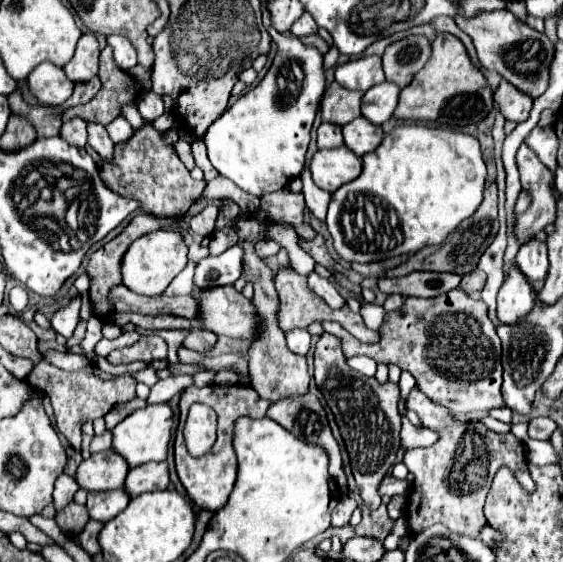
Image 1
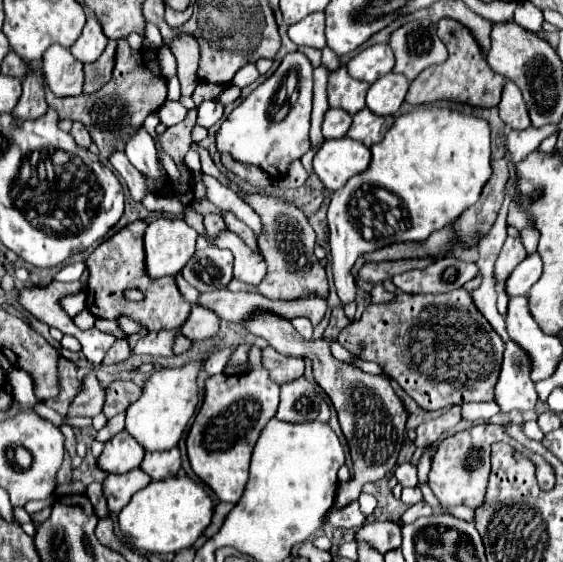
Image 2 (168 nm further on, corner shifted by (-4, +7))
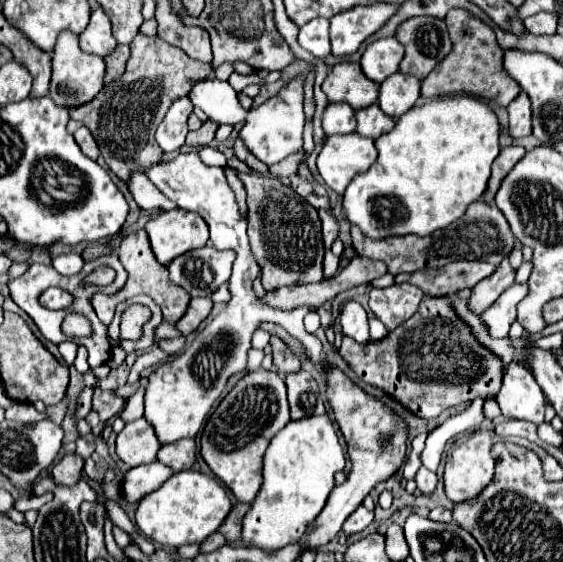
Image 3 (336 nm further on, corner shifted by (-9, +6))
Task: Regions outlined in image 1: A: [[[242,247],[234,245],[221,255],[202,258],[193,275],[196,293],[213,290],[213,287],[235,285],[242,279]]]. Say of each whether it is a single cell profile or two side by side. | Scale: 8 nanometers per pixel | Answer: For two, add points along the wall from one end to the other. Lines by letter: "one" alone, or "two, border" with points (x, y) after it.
A: one

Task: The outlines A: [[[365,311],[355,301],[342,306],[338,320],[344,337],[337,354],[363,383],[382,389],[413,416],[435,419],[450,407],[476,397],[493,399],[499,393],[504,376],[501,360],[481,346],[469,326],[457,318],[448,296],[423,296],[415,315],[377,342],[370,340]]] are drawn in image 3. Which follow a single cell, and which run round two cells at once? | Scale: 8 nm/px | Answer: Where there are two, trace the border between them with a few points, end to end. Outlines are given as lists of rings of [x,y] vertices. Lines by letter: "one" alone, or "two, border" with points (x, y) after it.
A: two, border (344, 337), (349, 336), (359, 344), (365, 344), (370, 341)

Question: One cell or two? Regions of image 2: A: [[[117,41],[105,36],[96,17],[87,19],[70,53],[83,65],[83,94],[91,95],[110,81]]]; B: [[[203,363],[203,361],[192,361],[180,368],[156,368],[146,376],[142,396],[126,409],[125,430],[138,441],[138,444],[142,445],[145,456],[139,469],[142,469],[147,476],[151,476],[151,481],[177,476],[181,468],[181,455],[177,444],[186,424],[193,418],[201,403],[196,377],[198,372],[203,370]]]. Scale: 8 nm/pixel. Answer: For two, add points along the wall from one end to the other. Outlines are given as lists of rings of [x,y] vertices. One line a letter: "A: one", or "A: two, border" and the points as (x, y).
A: two, border (109, 39), (97, 58), (91, 63), (83, 65)
B: two, border (176, 447), (163, 451), (147, 451), (145, 453)

